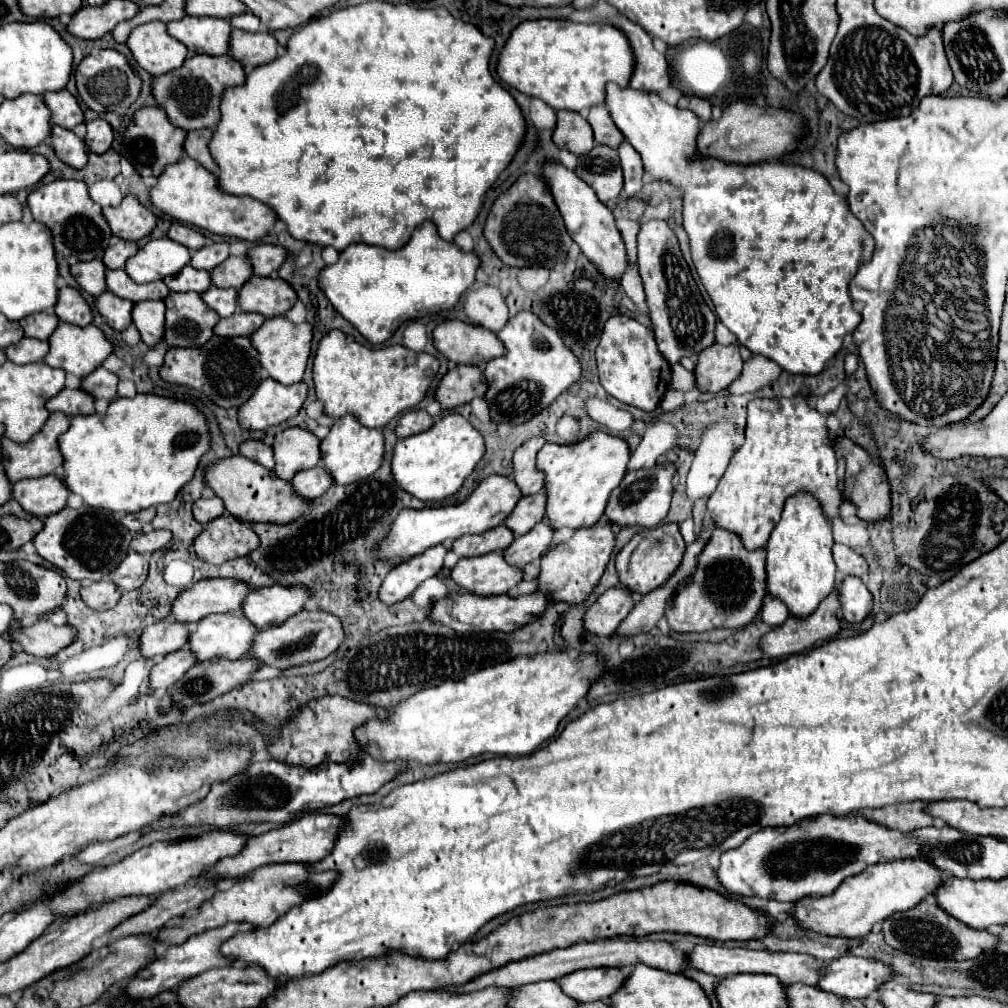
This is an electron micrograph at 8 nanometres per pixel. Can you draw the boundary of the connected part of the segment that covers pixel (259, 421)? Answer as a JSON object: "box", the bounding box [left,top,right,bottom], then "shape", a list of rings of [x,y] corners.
{"box":[239,378,309,430],"shape":[[[267,378],[263,380],[261,388],[257,388],[257,392],[253,392],[253,396],[239,408],[239,422],[245,430],[267,430],[269,426],[277,426],[299,414],[307,398],[307,392],[309,392],[309,386],[305,382],[285,386],[273,378]]]}

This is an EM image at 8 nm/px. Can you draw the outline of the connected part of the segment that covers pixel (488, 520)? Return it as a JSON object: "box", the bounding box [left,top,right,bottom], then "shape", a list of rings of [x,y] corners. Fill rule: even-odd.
{"box":[375,474,521,558],"shape":[[[493,474],[493,476],[485,478],[473,490],[473,494],[461,504],[423,508],[423,510],[401,510],[401,514],[393,522],[391,534],[375,550],[375,558],[395,558],[395,556],[401,556],[401,558],[409,556],[411,558],[411,556],[417,556],[437,544],[449,546],[453,540],[457,540],[465,534],[481,534],[489,528],[503,524],[519,500],[521,500],[521,488],[513,482],[513,478]]]}

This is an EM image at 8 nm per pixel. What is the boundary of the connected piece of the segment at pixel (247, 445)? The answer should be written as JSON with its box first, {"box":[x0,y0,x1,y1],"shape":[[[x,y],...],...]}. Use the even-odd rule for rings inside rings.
{"box":[239,440,275,470],"shape":[[[247,440],[247,442],[243,442],[243,444],[239,446],[239,452],[241,452],[245,458],[249,458],[249,460],[259,462],[259,464],[265,466],[267,470],[273,470],[273,466],[275,466],[273,448],[267,446],[265,442],[261,442],[261,440]]]}

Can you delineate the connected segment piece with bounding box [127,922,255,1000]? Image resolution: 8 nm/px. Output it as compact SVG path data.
M241 922L241 924L225 924L221 928L213 928L213 930L205 930L201 934L193 934L191 938L187 938L183 944L171 944L167 946L161 956L145 966L139 974L135 974L135 978L131 978L127 982L127 994L131 998L153 998L157 996L159 992L163 990L171 990L171 988L177 988L179 984L183 984L185 980L205 972L205 970L211 970L211 968L225 968L225 966L231 966L235 960L229 958L229 956L223 956L221 954L221 944L225 940L229 940L231 936L235 934L243 934L243 932L249 932L253 930L255 926L247 924L247 922Z

